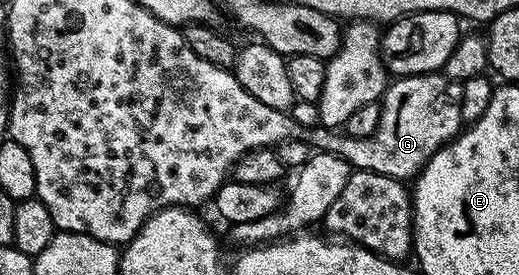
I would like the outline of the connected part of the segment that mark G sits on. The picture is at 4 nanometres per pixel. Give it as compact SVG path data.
M442 73L429 75L414 75L404 78L393 78L384 92L380 103L380 124L370 137L350 137L327 127L317 126L311 132L310 142L317 152L325 151L331 155L342 157L357 171L373 171L386 177L394 177L401 181L415 180L420 171L434 157L434 153L445 143L451 143L462 130L462 87L453 79L448 79Z

